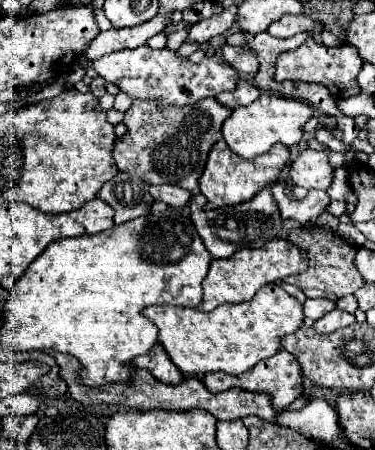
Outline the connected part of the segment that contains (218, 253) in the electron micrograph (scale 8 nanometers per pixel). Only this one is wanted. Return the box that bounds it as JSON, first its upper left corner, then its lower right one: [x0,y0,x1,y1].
[189,186,283,258]

